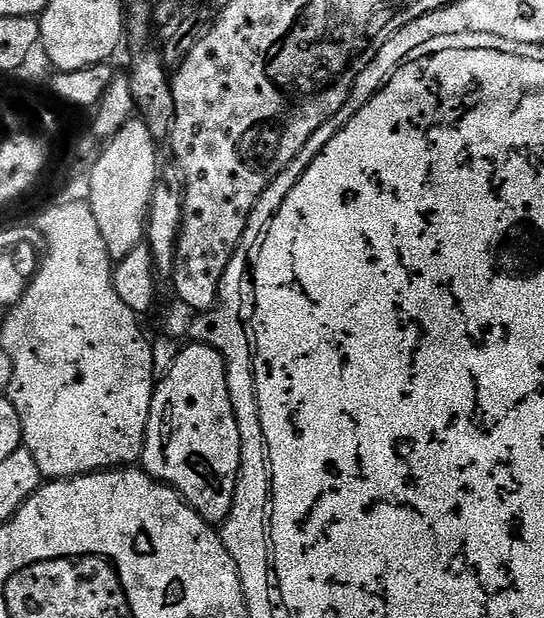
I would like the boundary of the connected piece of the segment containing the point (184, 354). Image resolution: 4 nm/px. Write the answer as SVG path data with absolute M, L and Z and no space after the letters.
M205 344L181 347L152 393L143 471L184 497L213 526L227 520L240 477L240 439L222 354Z

